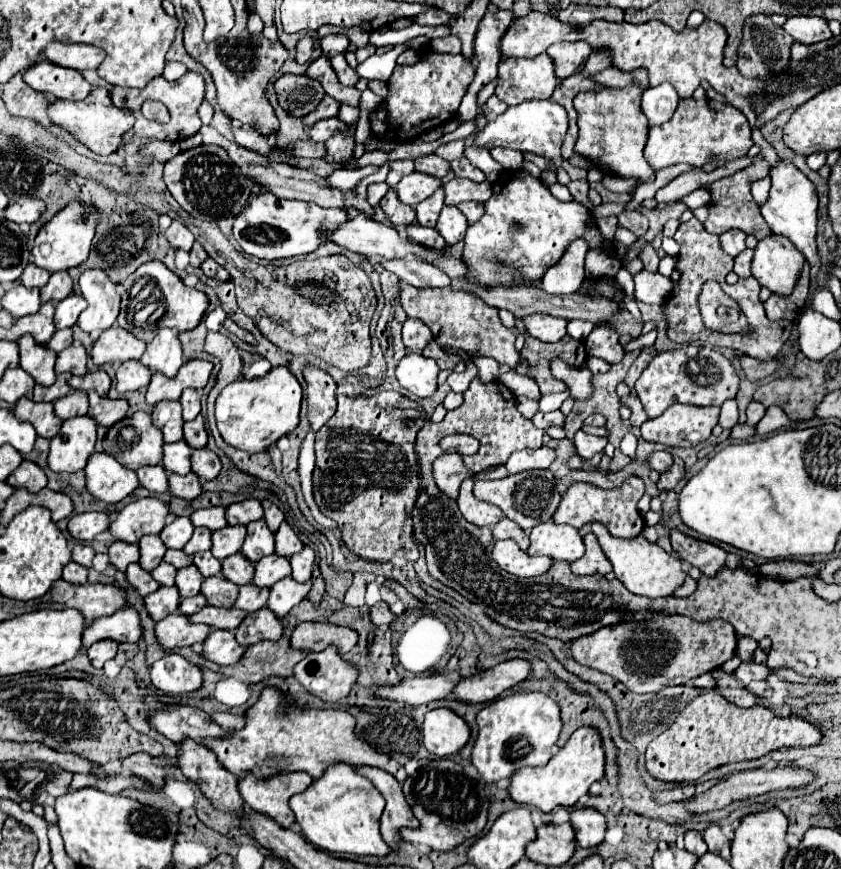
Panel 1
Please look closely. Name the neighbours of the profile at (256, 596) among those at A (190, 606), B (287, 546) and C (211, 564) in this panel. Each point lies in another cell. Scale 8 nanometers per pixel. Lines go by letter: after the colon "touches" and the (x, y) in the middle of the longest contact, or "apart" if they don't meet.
A: apart
B: apart
C: apart

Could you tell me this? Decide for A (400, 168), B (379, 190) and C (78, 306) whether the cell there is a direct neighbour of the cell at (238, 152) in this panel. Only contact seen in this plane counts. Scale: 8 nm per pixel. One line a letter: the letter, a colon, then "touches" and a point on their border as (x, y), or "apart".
A: touches (388, 172)
B: touches (366, 192)
C: apart

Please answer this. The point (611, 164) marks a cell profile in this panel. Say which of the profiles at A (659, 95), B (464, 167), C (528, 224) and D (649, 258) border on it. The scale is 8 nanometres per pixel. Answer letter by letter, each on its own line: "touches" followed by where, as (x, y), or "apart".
A: touches (642, 110)
B: apart
C: apart
D: apart

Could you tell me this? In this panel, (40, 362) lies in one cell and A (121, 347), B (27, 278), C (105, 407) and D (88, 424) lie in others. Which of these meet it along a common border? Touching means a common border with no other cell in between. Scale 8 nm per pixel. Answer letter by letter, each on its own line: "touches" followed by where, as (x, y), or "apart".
A: apart
B: apart
C: apart
D: apart

